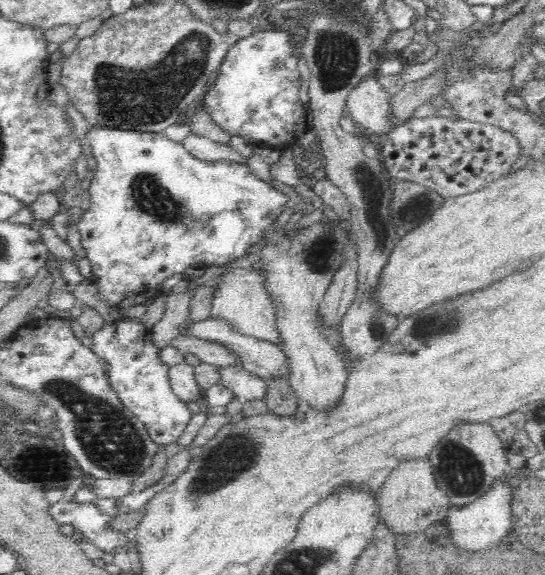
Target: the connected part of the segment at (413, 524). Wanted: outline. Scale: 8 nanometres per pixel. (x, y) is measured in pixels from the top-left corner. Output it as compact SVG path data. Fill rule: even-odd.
M414 458L402 460L386 477L380 490L380 519L394 529L395 534L418 532L444 519L449 511L451 500L438 488L434 468L430 460Z

